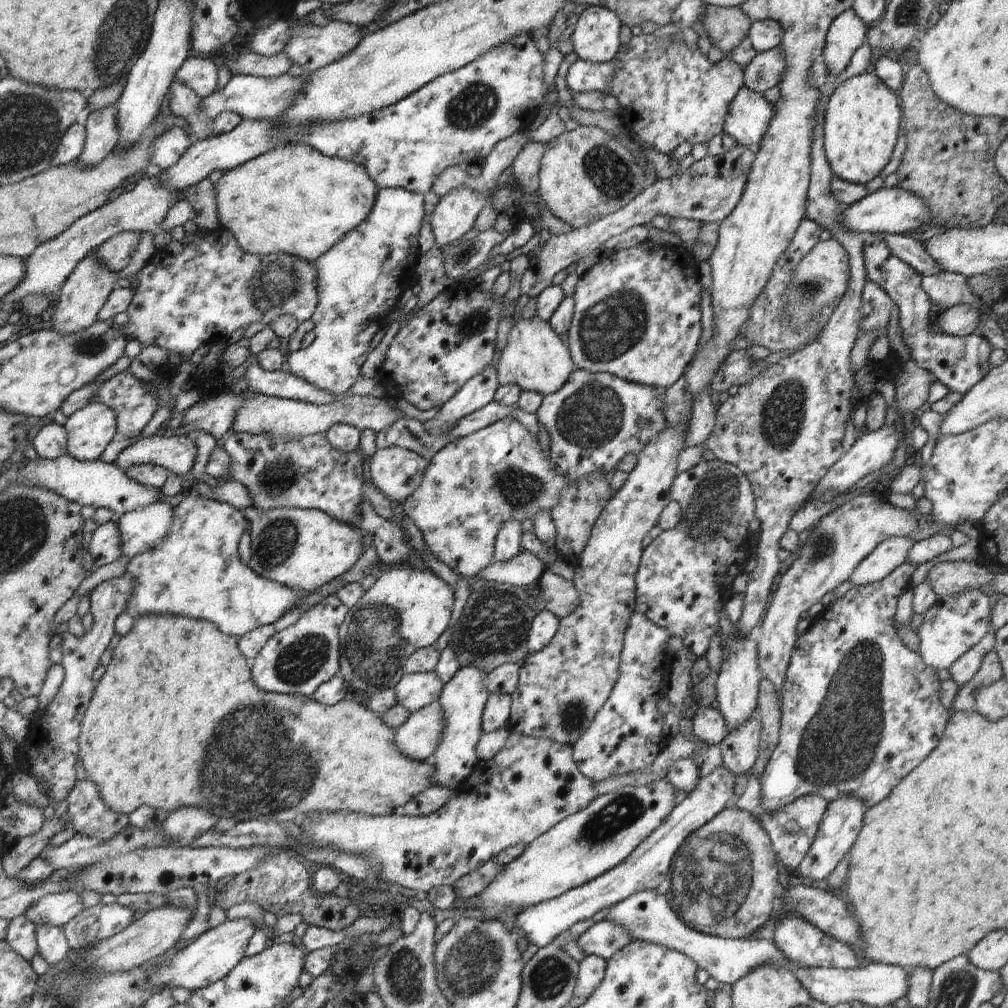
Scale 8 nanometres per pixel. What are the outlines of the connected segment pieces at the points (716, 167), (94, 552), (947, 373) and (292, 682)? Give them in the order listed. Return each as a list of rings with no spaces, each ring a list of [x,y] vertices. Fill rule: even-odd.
[[[746,146],[722,152],[719,156],[706,155],[699,162],[694,162],[690,168],[680,175],[670,179],[650,181],[646,189],[621,210],[603,217],[580,229],[562,235],[552,235],[534,258],[530,258],[530,266],[520,280],[521,295],[538,297],[540,292],[552,285],[554,276],[564,271],[571,264],[577,264],[594,252],[601,244],[614,236],[618,236],[633,226],[649,226],[658,216],[668,216],[672,219],[691,219],[702,223],[720,223],[735,210],[741,200],[744,186],[752,162],[755,160],[755,150]]]
[[[116,520],[99,526],[92,534],[88,552],[96,568],[110,565],[123,556],[120,530]]]
[[[860,233],[859,236],[863,243],[863,262],[867,281],[880,286],[898,306],[902,339],[910,349],[914,362],[931,373],[935,381],[940,382],[951,392],[966,395],[990,370],[989,359],[994,348],[977,333],[964,337],[933,333],[929,318],[932,303],[921,288],[921,275],[900,258],[893,256],[885,243],[874,233]]]
[[[333,594],[326,596],[317,605],[306,610],[299,620],[289,628],[277,631],[260,653],[250,662],[251,678],[260,690],[268,693],[301,695],[312,697],[312,694],[326,682],[336,677],[339,666],[339,629],[348,615],[348,608]]]

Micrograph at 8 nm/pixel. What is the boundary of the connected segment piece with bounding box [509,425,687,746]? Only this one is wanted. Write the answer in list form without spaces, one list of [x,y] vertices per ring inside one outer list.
[[[681,425],[678,429],[673,427],[665,427],[665,430],[658,434],[638,455],[638,464],[632,472],[625,484],[614,494],[613,498],[608,502],[608,505],[602,510],[600,517],[596,520],[591,531],[590,539],[586,544],[584,553],[581,555],[579,566],[575,570],[573,584],[579,595],[580,603],[573,614],[568,617],[559,620],[559,628],[556,635],[552,638],[552,641],[540,651],[536,653],[530,653],[522,661],[519,668],[519,684],[516,691],[511,695],[511,719],[510,719],[510,731],[515,731],[519,734],[524,734],[530,737],[548,738],[553,742],[560,745],[572,746],[574,742],[592,725],[592,720],[596,717],[598,710],[606,703],[606,700],[610,697],[612,690],[615,688],[619,678],[619,666],[621,661],[621,653],[623,650],[623,639],[625,631],[628,627],[629,619],[635,609],[635,597],[636,586],[635,577],[641,562],[641,555],[643,552],[642,540],[648,535],[648,532],[657,525],[660,514],[663,509],[671,502],[670,488],[674,478],[678,475],[677,472],[677,459],[679,453],[686,448],[685,437],[687,434],[687,426]]]

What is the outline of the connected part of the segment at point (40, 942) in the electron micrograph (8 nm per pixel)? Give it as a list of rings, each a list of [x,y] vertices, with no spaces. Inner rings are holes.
[[[45,923],[35,928],[37,954],[42,956],[48,965],[55,966],[63,962],[71,951],[60,927]]]

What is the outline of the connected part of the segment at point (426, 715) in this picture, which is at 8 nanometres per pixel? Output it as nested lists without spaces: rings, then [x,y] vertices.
[[[438,701],[411,714],[408,721],[394,730],[400,752],[407,758],[426,761],[435,754],[443,738],[445,721]]]

